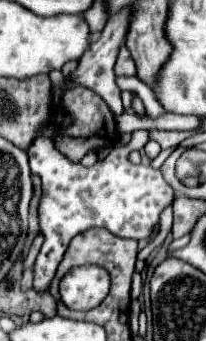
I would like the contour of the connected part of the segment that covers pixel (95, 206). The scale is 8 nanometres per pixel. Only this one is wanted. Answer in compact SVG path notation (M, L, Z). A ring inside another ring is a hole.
M137 130L128 145L122 145L122 147L114 145L112 151L108 153L108 157L104 161L98 161L90 169L82 167L80 163L68 161L62 153L56 151L52 139L48 139L48 137L36 137L32 141L32 145L28 149L28 157L30 157L30 171L40 175L40 179L42 179L42 201L40 201L38 213L40 213L40 229L44 233L44 245L36 257L36 263L34 263L34 271L36 271L34 289L38 289L38 291L48 289L48 285L56 273L56 267L66 253L70 239L74 235L78 235L80 231L86 231L90 227L104 227L110 233L114 233L118 237L126 237L126 239L148 239L154 233L154 227L158 225L162 209L166 205L170 205L174 199L174 191L164 181L160 169L146 167L146 165L132 165L128 161L130 151L140 149L138 146L144 146L148 140L147 130Z

